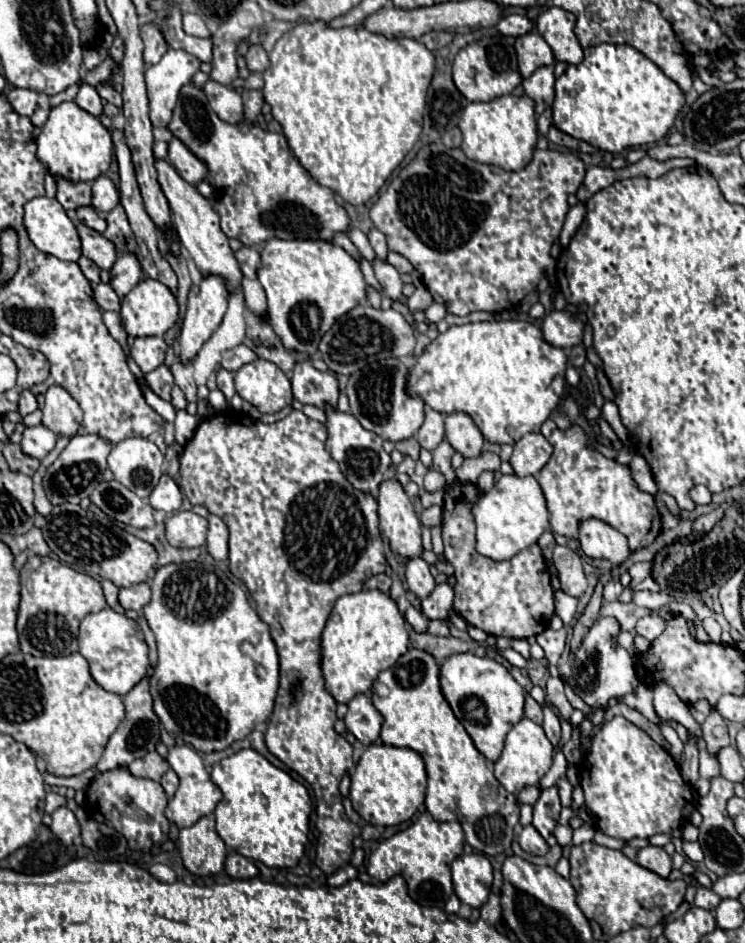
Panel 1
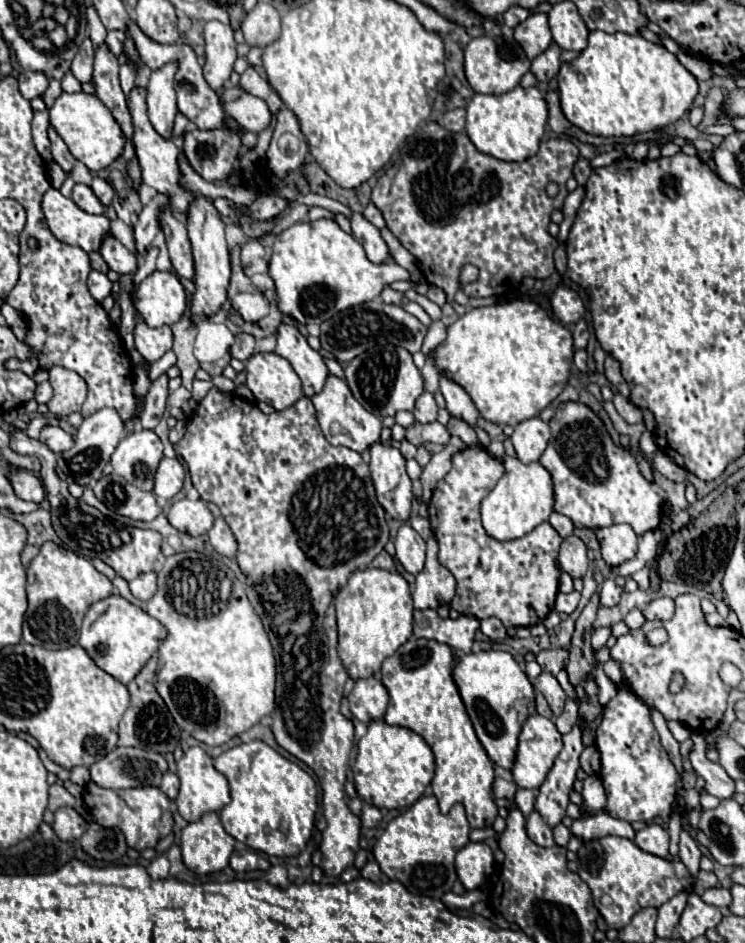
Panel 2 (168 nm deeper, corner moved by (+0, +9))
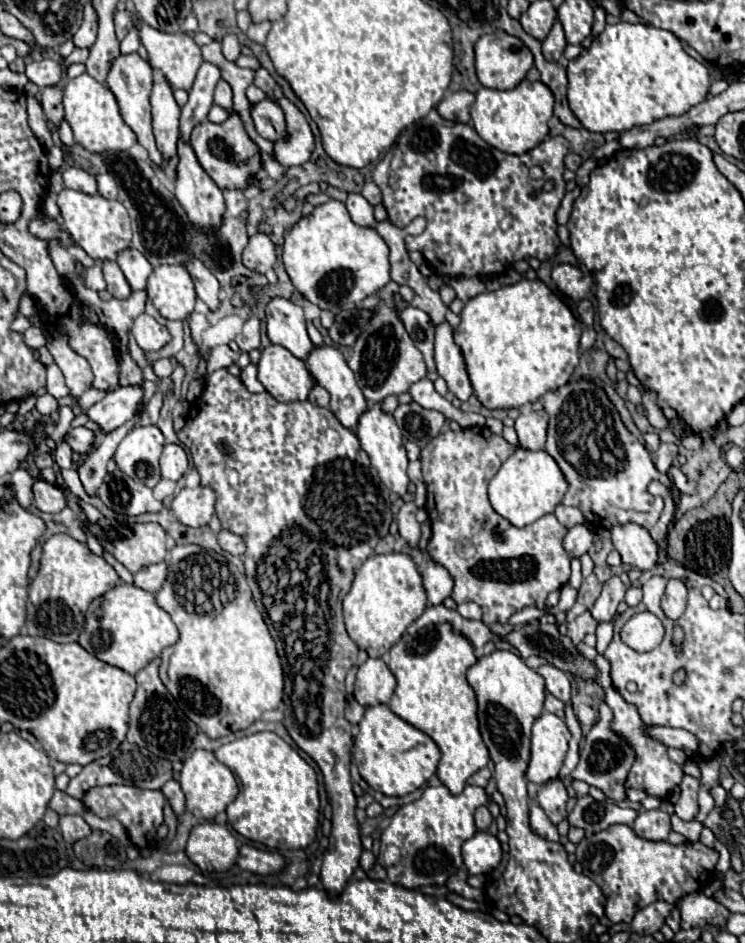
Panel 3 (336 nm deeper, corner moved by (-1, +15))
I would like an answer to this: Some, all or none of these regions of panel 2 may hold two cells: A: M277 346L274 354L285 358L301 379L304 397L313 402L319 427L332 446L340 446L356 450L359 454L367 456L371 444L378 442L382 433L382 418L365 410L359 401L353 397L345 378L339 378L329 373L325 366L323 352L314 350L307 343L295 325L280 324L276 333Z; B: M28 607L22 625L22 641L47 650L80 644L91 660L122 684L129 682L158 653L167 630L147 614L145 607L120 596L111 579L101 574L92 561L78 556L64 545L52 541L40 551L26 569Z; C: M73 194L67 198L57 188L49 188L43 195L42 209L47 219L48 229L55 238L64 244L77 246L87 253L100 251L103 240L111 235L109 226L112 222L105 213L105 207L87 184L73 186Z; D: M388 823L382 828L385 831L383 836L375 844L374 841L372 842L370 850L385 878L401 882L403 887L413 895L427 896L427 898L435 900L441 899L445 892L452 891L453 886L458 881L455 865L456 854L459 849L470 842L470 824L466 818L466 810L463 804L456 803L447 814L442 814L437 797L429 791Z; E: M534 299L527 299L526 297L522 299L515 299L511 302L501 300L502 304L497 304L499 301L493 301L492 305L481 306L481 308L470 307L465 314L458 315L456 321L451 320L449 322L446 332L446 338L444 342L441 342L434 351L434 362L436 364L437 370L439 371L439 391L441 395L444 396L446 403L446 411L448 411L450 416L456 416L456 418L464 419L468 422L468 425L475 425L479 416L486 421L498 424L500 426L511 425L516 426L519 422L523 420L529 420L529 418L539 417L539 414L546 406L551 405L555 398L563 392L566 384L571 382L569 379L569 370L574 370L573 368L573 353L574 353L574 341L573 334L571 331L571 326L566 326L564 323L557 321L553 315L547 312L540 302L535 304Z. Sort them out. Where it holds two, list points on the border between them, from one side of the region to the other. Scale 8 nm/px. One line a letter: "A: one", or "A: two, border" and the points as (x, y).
A: two, border (329, 373), (326, 376), (322, 389), (310, 399)
B: two, border (116, 592), (97, 600), (87, 609), (82, 617), (78, 642)
C: two, border (69, 197), (86, 211), (91, 213), (104, 212)
D: one
E: two, border (439, 371), (443, 371), (466, 391), (480, 415)

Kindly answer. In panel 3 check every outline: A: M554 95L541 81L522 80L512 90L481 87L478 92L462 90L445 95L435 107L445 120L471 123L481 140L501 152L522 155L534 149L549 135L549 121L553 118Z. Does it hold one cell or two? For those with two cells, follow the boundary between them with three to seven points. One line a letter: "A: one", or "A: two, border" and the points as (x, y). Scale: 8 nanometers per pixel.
A: two, border (475, 93), (469, 110), (471, 122)

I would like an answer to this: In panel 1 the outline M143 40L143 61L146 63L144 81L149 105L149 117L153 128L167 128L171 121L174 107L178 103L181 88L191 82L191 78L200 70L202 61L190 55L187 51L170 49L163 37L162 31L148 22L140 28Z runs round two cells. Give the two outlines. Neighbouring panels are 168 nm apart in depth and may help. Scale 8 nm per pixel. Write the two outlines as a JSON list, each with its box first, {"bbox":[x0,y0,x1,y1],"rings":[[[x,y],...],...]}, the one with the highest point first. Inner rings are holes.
[{"bbox":[140,22,169,66],"rings":[[[148,22],[140,28],[140,36],[144,45],[142,55],[144,63],[146,66],[158,63],[169,48],[162,31],[154,25],[154,22]]]},{"bbox":[144,49,202,128],"rings":[[[170,49],[164,53],[161,60],[151,66],[146,66],[144,81],[149,105],[149,117],[153,128],[167,128],[171,121],[174,107],[178,103],[181,88],[191,82],[191,78],[200,70],[202,61],[190,55],[187,51]]]}]

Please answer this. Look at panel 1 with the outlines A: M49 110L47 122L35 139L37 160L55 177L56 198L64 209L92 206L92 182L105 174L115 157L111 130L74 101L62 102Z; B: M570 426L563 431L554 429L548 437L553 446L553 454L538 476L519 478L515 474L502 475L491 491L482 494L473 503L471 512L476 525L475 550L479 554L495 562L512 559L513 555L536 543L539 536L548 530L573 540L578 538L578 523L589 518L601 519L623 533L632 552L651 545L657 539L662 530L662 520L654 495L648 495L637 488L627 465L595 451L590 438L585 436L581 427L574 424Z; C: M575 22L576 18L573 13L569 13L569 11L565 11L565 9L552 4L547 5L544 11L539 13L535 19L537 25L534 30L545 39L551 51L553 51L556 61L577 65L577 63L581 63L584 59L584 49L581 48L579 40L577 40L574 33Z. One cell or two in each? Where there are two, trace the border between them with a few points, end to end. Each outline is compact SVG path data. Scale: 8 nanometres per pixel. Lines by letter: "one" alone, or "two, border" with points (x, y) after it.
A: two, border (56, 180), (60, 177), (73, 182), (91, 182)
B: two, border (536, 476), (535, 479), (542, 490), (548, 511), (550, 529)
C: one

